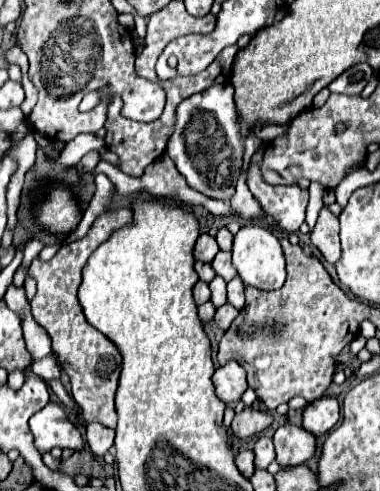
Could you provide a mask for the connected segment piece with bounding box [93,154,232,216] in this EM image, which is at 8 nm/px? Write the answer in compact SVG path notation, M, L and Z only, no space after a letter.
M163 154L154 163L149 165L140 178L126 175L117 166L114 166L104 160L101 160L93 170L94 175L98 173L106 174L112 183L114 183L117 192L122 196L127 196L138 191L147 191L154 197L168 197L170 199L180 200L192 207L201 206L214 216L226 216L232 211L229 202L210 199L202 193L190 188L184 177L176 169L172 159L170 159L166 154Z

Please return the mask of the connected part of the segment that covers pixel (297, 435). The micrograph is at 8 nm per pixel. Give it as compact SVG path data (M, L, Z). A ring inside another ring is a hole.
M282 425L274 433L274 447L276 447L276 461L282 467L302 465L316 453L316 437L308 433L304 427L296 425Z

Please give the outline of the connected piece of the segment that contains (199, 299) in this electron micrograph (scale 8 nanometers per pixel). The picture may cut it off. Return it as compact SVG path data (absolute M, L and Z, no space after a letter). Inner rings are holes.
M198 281L198 283L194 285L194 301L196 301L196 305L206 303L208 299L210 299L210 289L208 289L208 283Z

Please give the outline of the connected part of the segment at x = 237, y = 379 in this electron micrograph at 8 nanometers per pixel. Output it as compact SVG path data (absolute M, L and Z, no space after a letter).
M228 361L228 365L218 367L212 381L216 385L216 395L228 405L238 403L242 393L248 389L246 373L236 361Z

